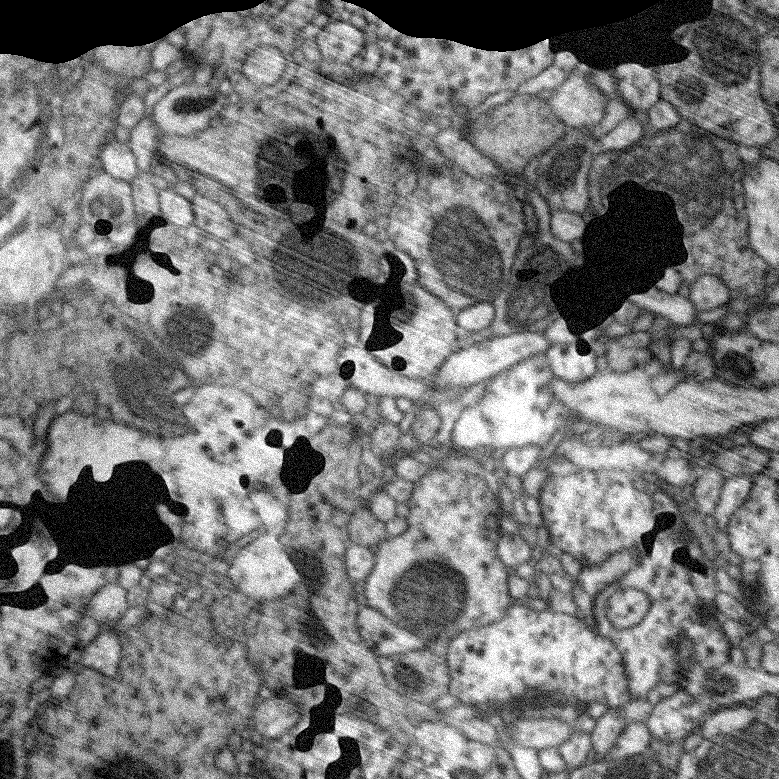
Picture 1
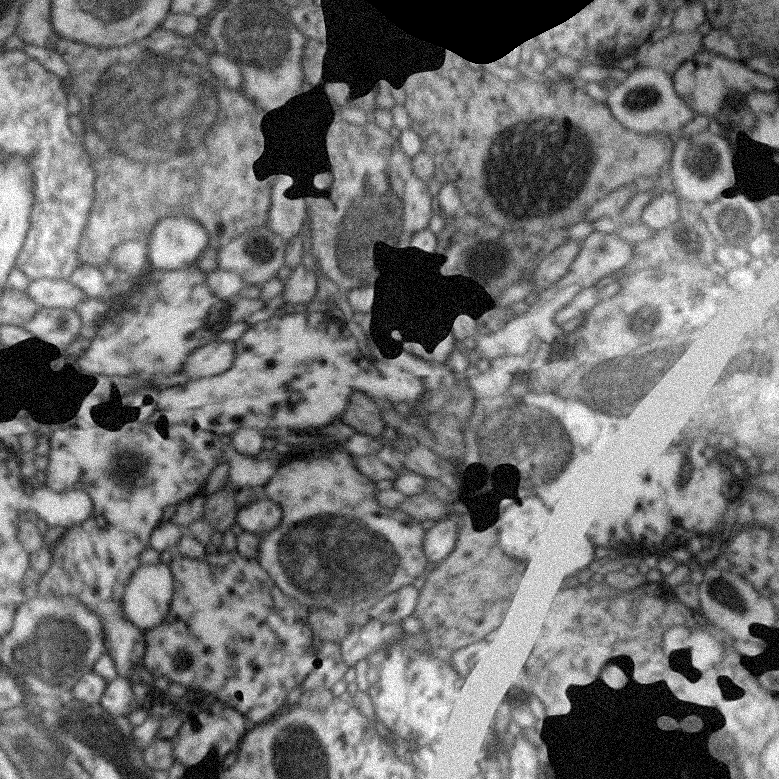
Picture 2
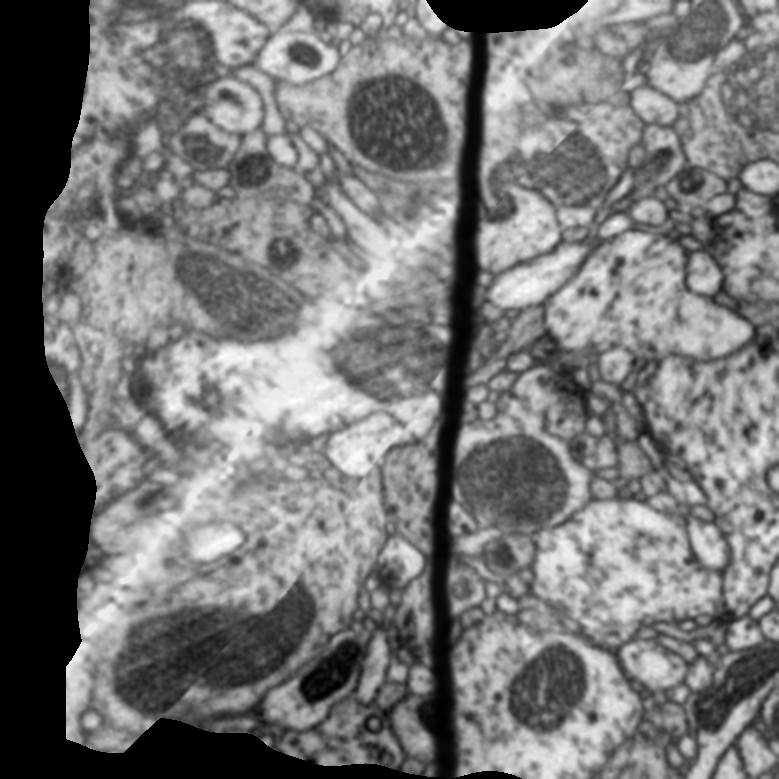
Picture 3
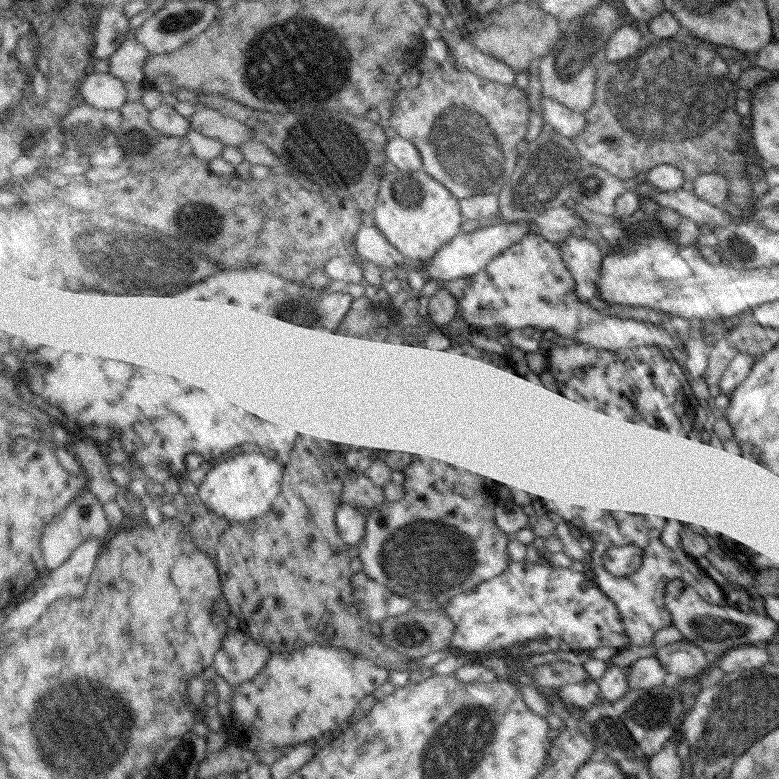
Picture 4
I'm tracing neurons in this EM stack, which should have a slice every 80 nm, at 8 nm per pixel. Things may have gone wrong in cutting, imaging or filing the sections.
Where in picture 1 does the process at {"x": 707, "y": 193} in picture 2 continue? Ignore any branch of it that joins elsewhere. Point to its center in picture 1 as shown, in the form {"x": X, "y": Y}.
{"x": 119, "y": 161}

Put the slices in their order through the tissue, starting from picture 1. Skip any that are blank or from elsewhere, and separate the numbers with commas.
1, 4, 3, 2

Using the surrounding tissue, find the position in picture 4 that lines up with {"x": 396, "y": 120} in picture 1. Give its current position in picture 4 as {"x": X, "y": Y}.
{"x": 398, "y": 14}

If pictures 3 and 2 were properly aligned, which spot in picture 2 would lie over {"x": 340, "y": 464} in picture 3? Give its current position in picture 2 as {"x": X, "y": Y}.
{"x": 577, "y": 565}

